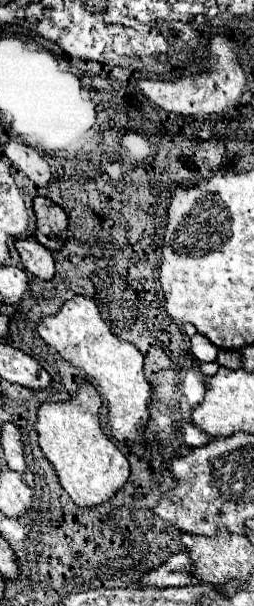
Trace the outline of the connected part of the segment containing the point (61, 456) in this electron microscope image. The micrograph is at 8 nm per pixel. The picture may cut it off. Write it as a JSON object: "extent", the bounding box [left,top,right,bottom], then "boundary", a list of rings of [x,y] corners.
{"extent":[37,381,129,507],"boundary":[[[81,381],[75,397],[65,403],[41,403],[37,409],[39,447],[55,467],[61,487],[79,507],[91,507],[103,499],[111,499],[129,477],[129,463],[99,425],[101,399],[89,381]]]}

